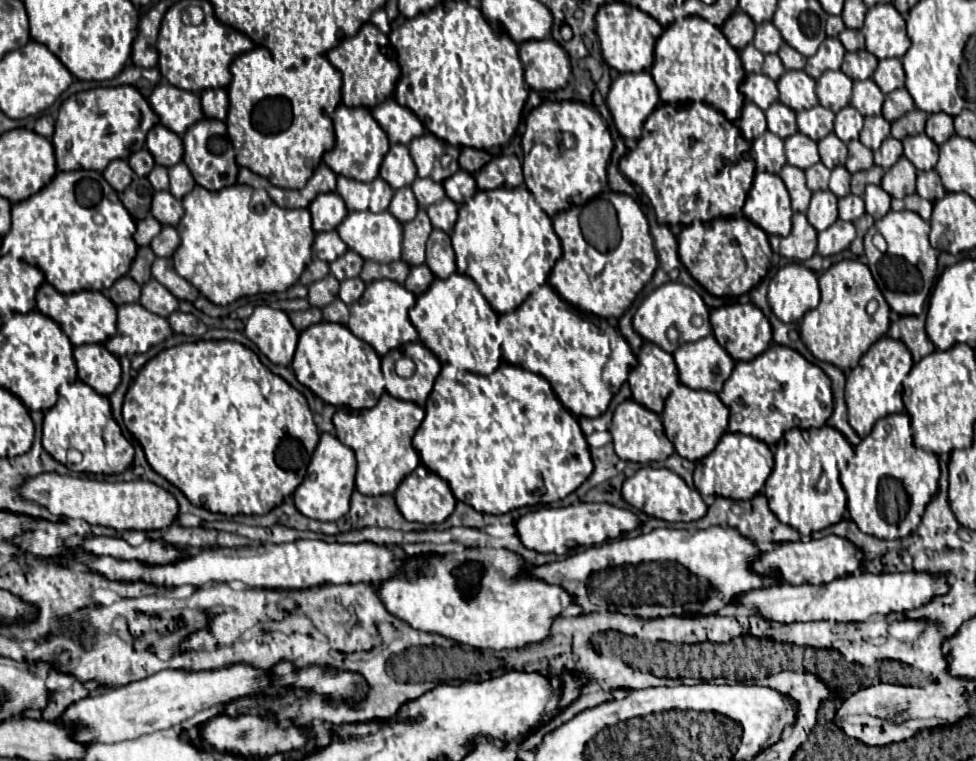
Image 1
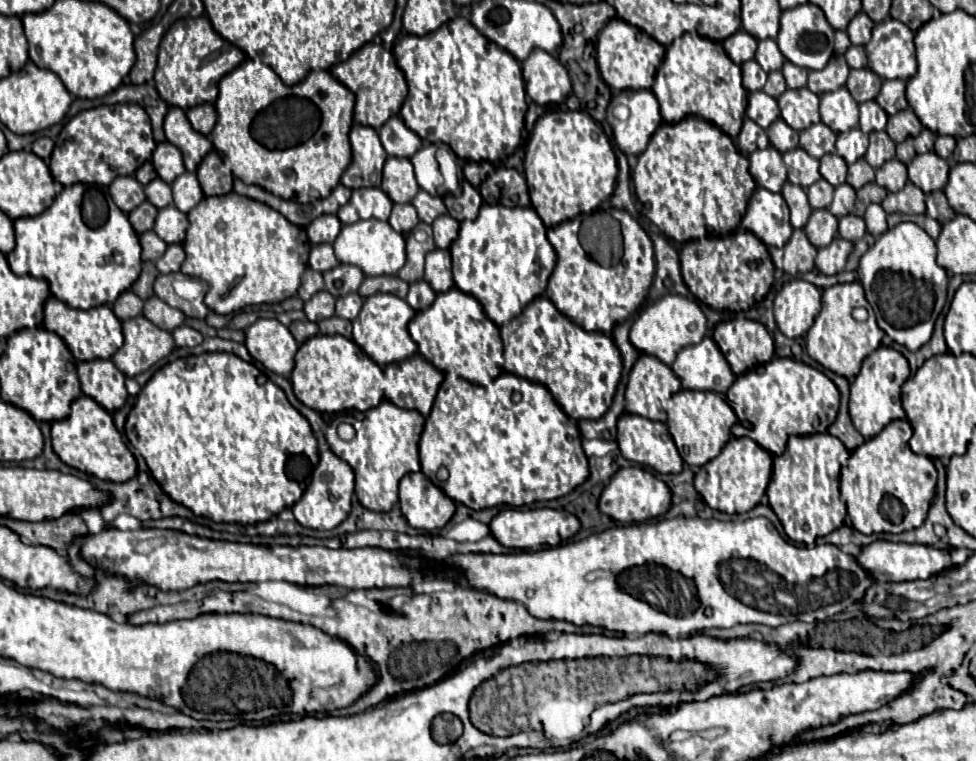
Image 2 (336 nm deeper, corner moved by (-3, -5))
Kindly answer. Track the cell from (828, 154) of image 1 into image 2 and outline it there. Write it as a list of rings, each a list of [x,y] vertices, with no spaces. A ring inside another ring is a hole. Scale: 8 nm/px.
[[[826,154],[820,158],[820,174],[832,186],[840,186],[846,182],[846,162],[838,154]]]

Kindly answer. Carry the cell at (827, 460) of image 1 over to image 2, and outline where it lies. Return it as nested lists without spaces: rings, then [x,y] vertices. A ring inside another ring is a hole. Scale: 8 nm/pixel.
[[[810,434],[790,436],[786,452],[774,457],[772,480],[766,494],[790,540],[814,546],[816,538],[826,536],[844,524],[848,506],[840,492],[840,476],[852,452],[832,434]]]

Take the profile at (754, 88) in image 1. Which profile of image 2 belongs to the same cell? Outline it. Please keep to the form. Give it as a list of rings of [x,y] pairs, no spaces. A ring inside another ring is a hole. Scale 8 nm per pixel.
[[[752,92],[748,98],[746,114],[762,128],[768,128],[774,120],[780,118],[780,108],[778,108],[776,98],[768,96],[766,92]]]

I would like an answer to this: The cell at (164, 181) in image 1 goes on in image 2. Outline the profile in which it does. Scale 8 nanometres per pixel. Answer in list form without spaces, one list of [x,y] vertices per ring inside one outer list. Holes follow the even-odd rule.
[[[156,178],[146,186],[146,198],[150,204],[154,204],[156,208],[166,208],[172,204],[172,190],[170,184]]]

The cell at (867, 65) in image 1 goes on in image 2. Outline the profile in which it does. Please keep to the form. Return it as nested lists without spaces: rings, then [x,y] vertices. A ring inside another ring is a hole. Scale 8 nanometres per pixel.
[[[860,68],[860,70],[850,70],[848,82],[846,82],[848,92],[856,102],[868,102],[874,100],[882,88],[882,78],[874,74],[870,68]]]

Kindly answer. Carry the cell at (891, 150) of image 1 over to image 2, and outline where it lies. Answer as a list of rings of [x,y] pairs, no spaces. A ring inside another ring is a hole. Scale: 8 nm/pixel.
[[[896,158],[888,160],[882,168],[876,170],[876,184],[886,188],[888,192],[898,192],[900,188],[904,188],[906,182],[908,182],[906,166]]]

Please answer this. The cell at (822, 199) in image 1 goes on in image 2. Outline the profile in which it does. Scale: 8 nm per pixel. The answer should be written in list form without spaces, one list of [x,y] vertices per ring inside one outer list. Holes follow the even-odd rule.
[[[814,210],[808,224],[804,226],[804,232],[816,248],[828,246],[838,234],[838,218],[828,210]]]

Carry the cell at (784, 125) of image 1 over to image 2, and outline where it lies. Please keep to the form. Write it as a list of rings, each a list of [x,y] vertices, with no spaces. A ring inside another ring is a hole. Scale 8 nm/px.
[[[778,118],[776,122],[770,124],[770,128],[766,130],[770,144],[778,150],[778,152],[788,152],[794,150],[798,146],[798,132],[792,130],[782,118]]]

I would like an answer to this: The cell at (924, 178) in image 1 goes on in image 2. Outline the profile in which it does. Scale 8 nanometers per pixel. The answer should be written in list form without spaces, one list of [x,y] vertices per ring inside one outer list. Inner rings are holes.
[[[932,192],[926,196],[926,214],[944,224],[946,220],[952,220],[956,214],[950,208],[944,192]]]

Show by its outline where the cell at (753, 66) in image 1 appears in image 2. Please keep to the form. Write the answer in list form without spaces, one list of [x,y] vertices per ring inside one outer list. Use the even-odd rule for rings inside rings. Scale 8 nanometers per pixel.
[[[748,60],[742,64],[742,78],[744,78],[744,88],[750,92],[762,90],[766,84],[766,72],[756,64],[756,60]]]

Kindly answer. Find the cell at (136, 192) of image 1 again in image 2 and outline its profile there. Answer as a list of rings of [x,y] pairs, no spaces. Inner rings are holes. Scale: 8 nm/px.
[[[144,202],[144,204],[140,204],[138,208],[134,208],[134,210],[128,214],[128,218],[130,218],[132,228],[134,228],[138,234],[142,234],[142,232],[152,230],[154,220],[156,220],[156,214],[158,214],[158,210],[156,210],[150,202]]]

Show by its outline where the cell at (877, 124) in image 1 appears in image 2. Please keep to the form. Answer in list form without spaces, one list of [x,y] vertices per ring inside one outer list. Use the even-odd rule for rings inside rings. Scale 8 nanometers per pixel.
[[[872,132],[870,146],[868,146],[864,158],[868,160],[868,164],[872,164],[872,168],[880,168],[886,160],[892,160],[894,158],[894,142],[890,140],[890,136],[886,132]]]

